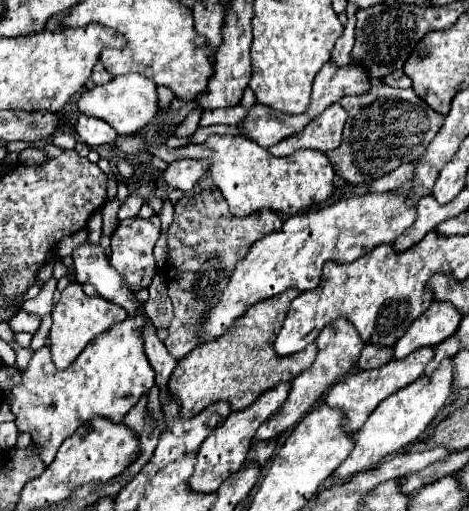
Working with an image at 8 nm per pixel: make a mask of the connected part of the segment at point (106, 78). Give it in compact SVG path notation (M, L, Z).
M98 62L98 64L94 66L94 70L92 70L92 76L90 76L88 82L86 82L86 88L90 90L90 88L100 86L100 84L106 84L106 82L110 82L110 80L112 80L112 74L108 74L108 72L104 70L102 62Z

